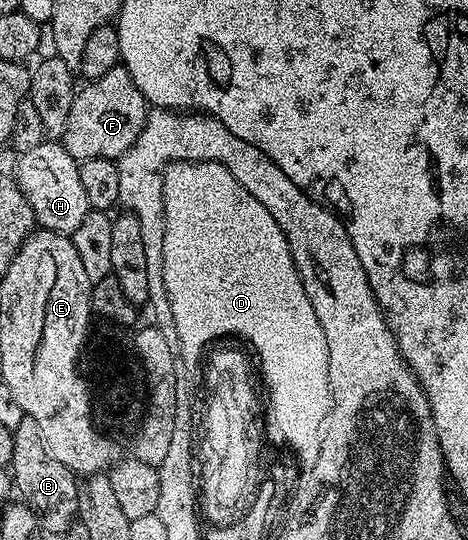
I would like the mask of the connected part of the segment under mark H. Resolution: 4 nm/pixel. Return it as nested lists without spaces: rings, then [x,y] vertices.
[[[44,141],[37,149],[22,152],[17,177],[21,193],[25,201],[29,201],[35,222],[42,230],[71,233],[85,221],[89,208],[81,185],[79,163],[64,149],[62,142]]]

